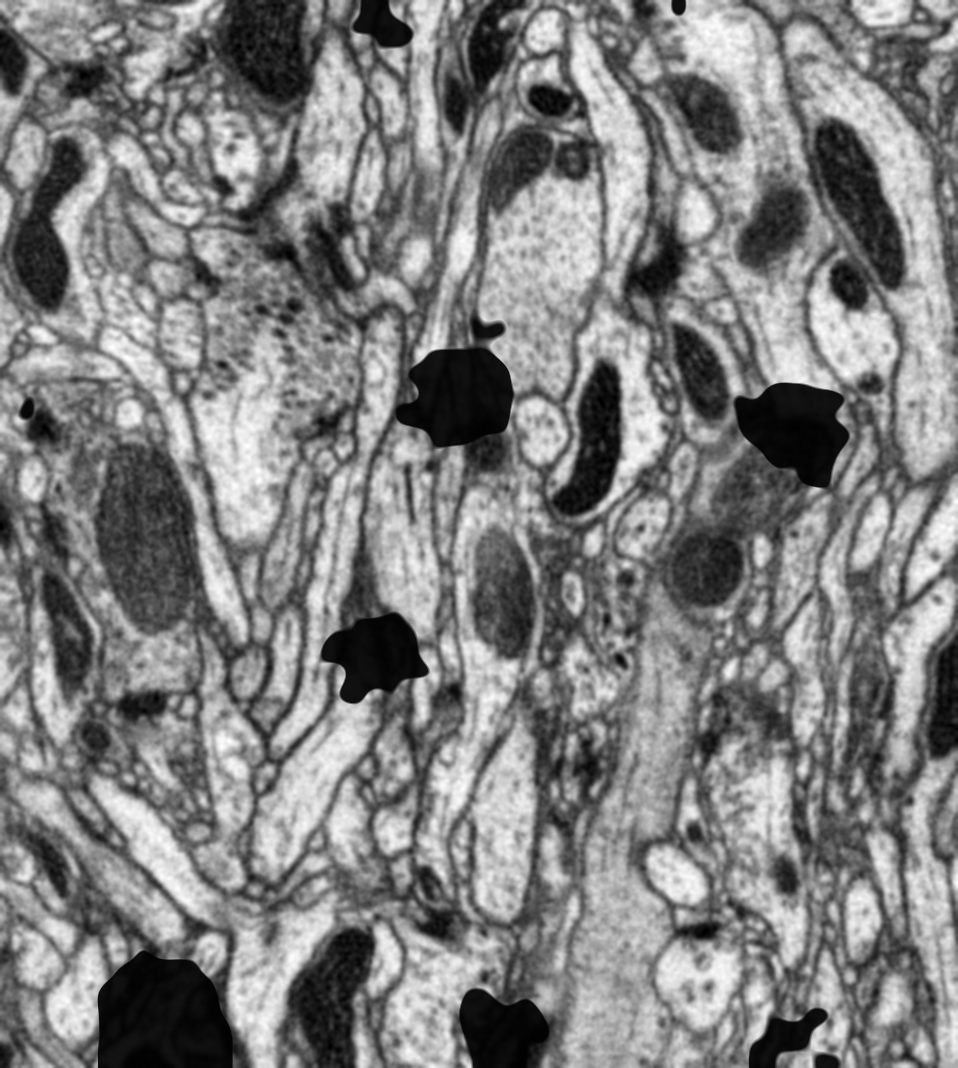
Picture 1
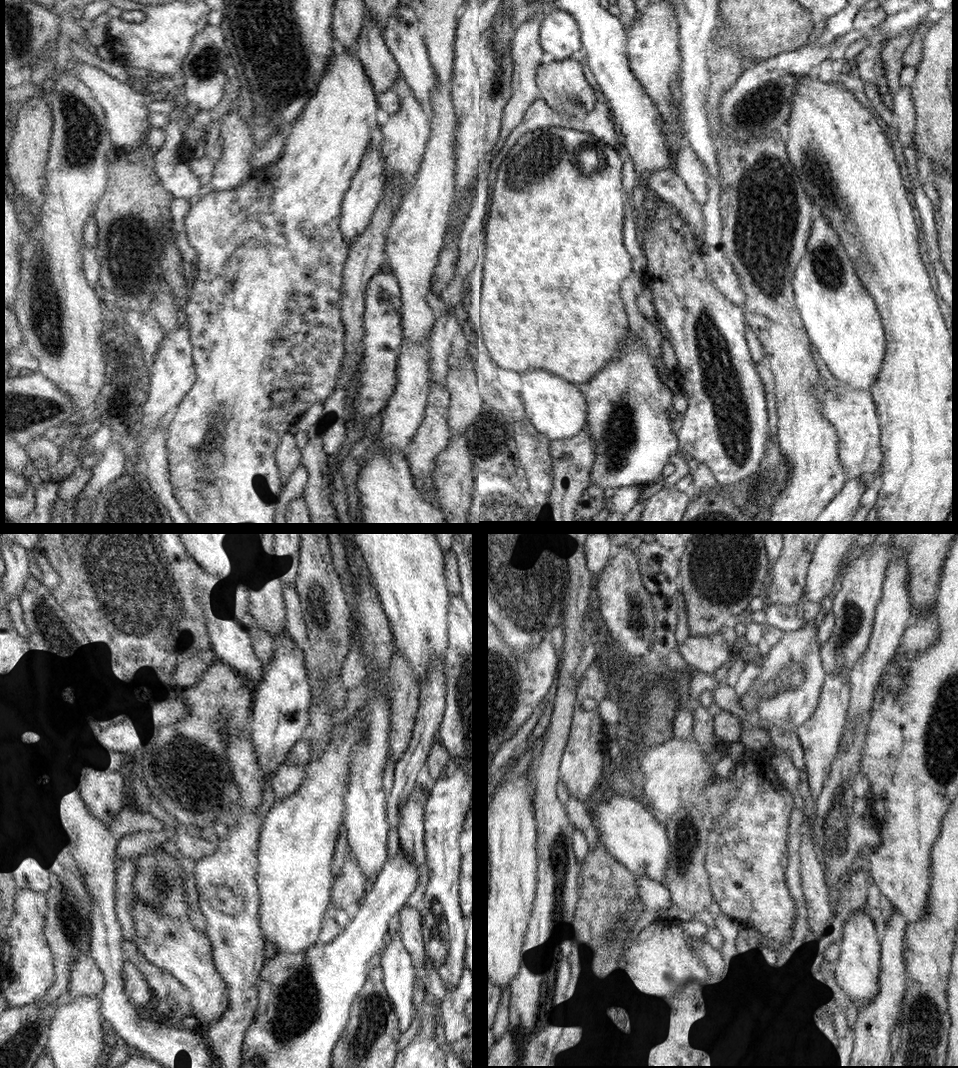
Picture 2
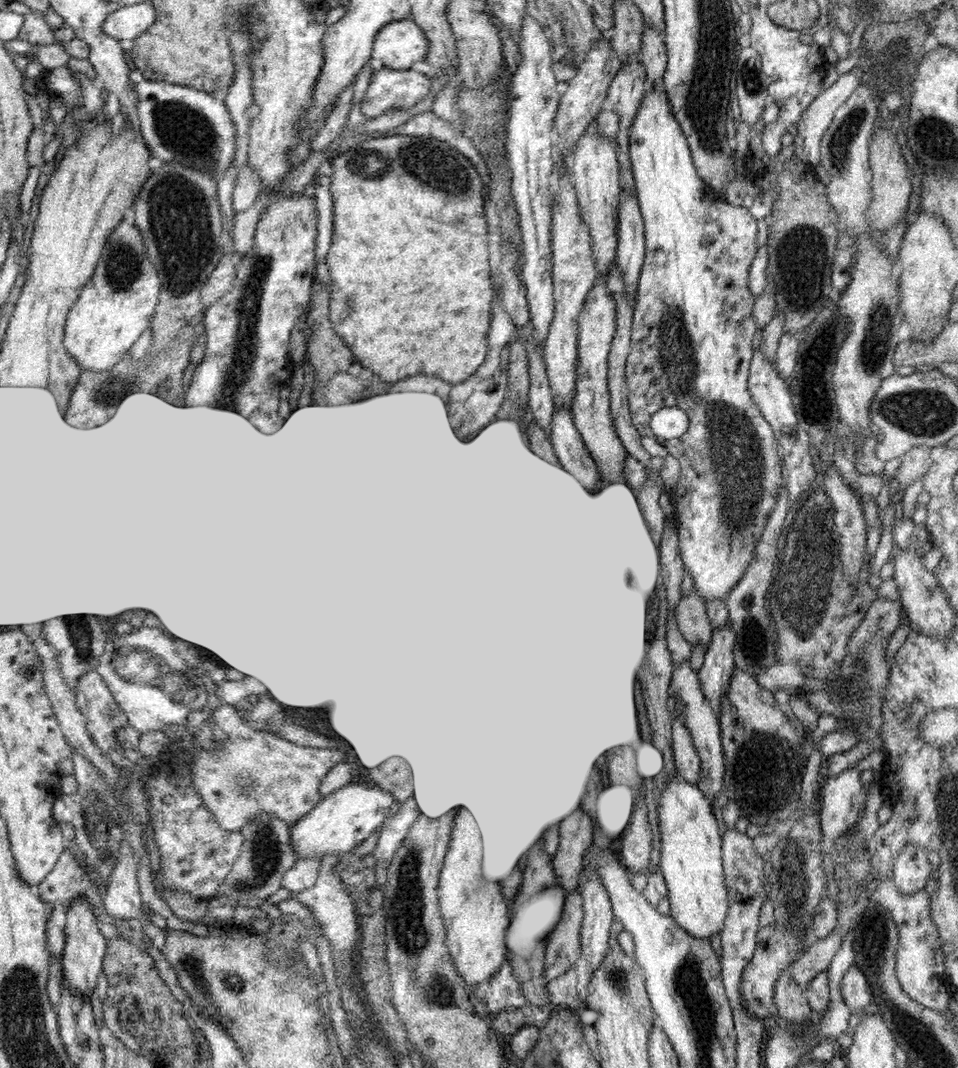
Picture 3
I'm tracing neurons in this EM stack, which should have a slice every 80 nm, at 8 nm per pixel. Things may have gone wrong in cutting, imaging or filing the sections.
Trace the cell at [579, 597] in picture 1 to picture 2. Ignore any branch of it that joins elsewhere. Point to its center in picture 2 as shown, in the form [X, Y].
[597, 545]

